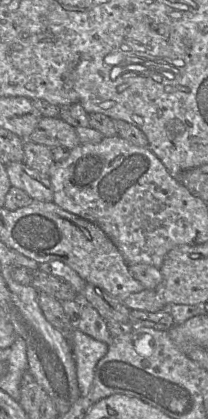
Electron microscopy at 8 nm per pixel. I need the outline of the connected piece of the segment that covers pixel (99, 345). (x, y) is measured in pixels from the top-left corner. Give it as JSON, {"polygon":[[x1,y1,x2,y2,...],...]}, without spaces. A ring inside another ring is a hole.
{"polygon":[[73,328,70,333,65,334,76,363,80,395,86,396,93,383,95,367,99,360,106,355,108,344,90,337,77,328]]}

